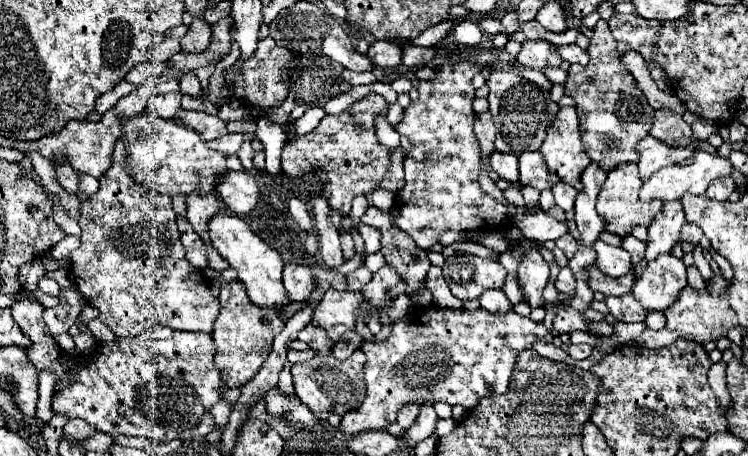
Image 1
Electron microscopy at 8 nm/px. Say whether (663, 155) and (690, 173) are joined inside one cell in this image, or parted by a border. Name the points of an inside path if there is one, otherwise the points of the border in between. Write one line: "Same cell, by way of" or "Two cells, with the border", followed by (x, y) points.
Two cells, with the border (644, 181), (647, 181), (657, 170), (660, 170), (665, 166), (689, 162), (692, 159), (693, 154), (696, 152), (697, 148)

